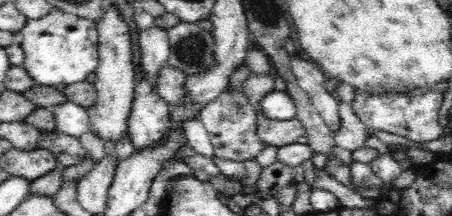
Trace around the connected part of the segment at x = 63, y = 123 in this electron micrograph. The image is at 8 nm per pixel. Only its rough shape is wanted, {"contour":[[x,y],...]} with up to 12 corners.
{"contour":[[67,101],[52,108],[56,131],[90,130],[87,108]]}

